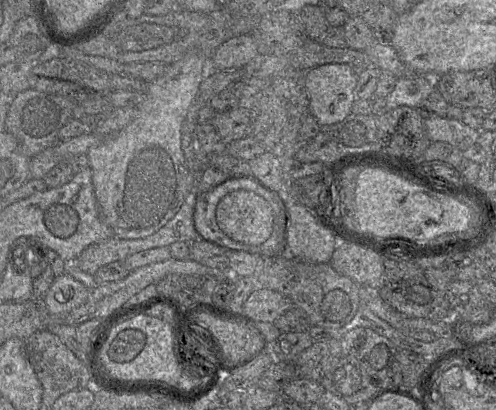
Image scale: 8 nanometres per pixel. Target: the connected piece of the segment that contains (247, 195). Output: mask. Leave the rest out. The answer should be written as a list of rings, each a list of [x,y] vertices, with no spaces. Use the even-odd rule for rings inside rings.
[[[236,190],[219,201],[216,221],[221,231],[232,240],[257,246],[272,234],[273,210],[262,196],[247,190]]]

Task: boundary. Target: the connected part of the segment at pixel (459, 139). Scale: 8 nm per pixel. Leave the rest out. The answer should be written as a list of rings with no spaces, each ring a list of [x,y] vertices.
[[[448,117],[426,118],[425,126],[431,142],[447,142],[461,151],[474,145],[480,135],[480,129]]]

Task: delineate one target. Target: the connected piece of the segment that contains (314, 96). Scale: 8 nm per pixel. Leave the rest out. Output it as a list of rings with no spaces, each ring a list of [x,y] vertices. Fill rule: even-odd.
[[[329,63],[313,67],[303,74],[303,88],[308,92],[308,112],[317,120],[321,127],[329,127],[342,121],[352,113],[352,105],[356,100],[355,88],[358,81],[358,72],[346,63]]]

